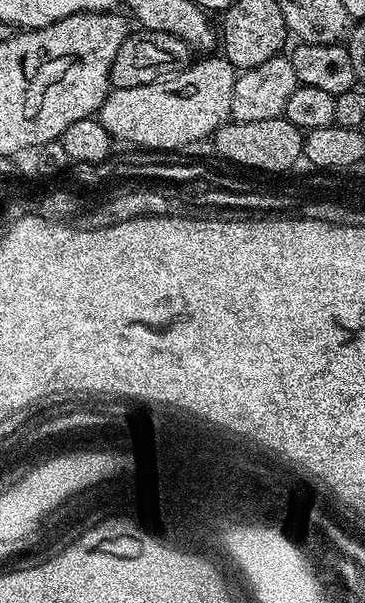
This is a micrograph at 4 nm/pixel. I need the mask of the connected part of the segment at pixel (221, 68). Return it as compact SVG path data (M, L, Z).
M207 55L204 61L188 64L187 68L162 81L154 81L145 87L112 88L103 105L99 108L97 120L103 124L105 131L116 141L132 141L143 149L183 149L194 141L210 138L228 124L233 103L233 87L237 70L222 55Z

